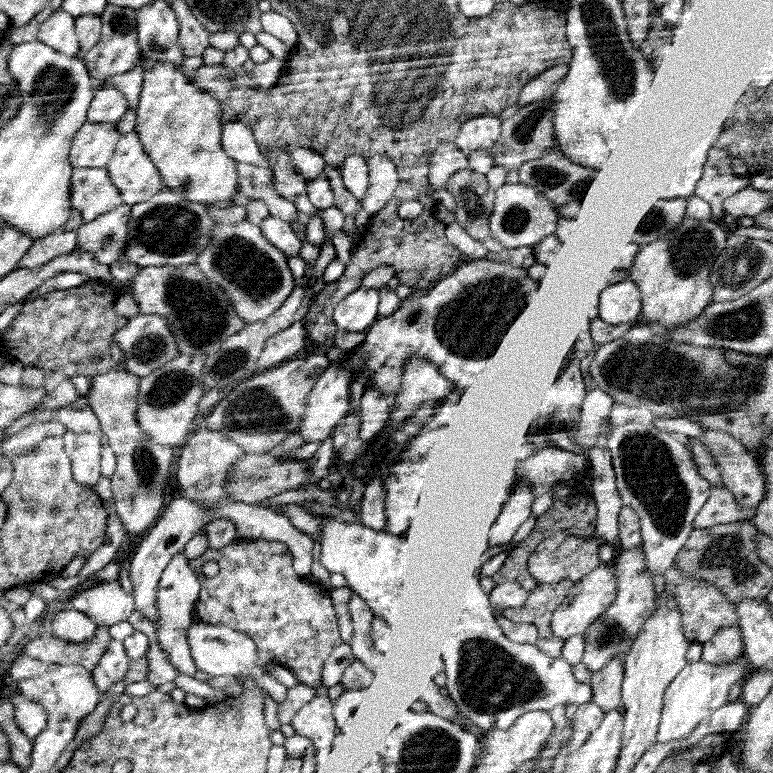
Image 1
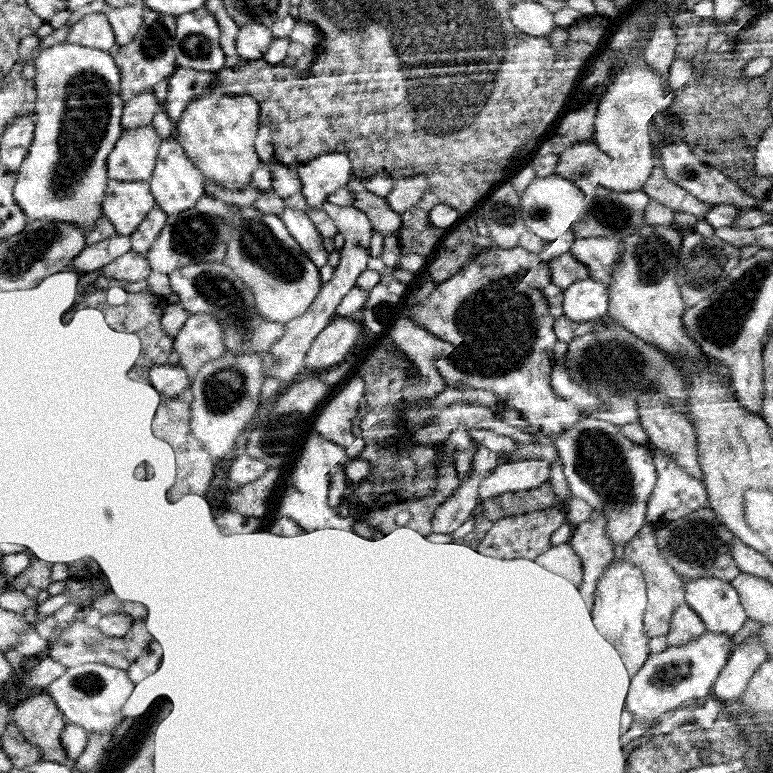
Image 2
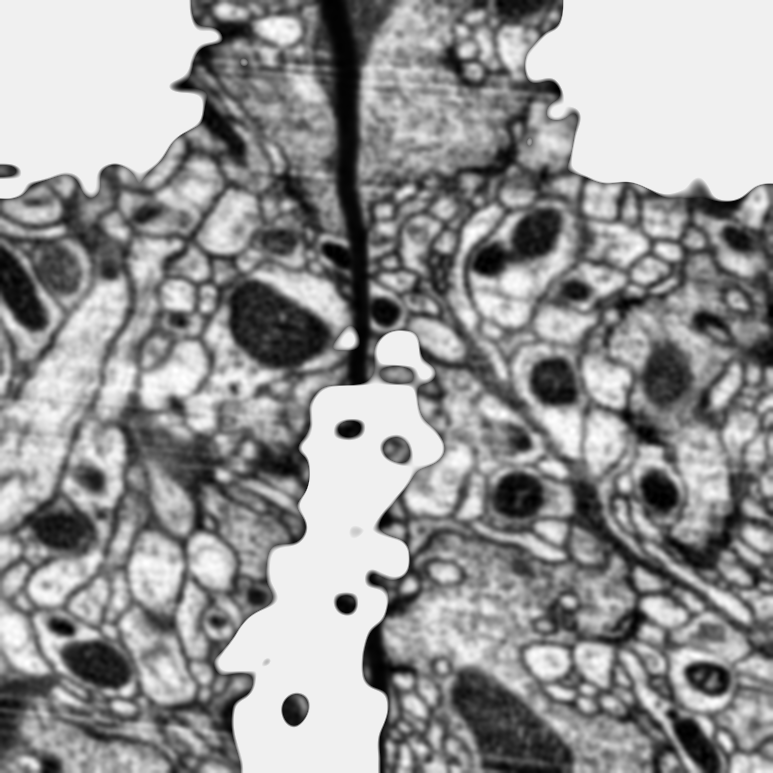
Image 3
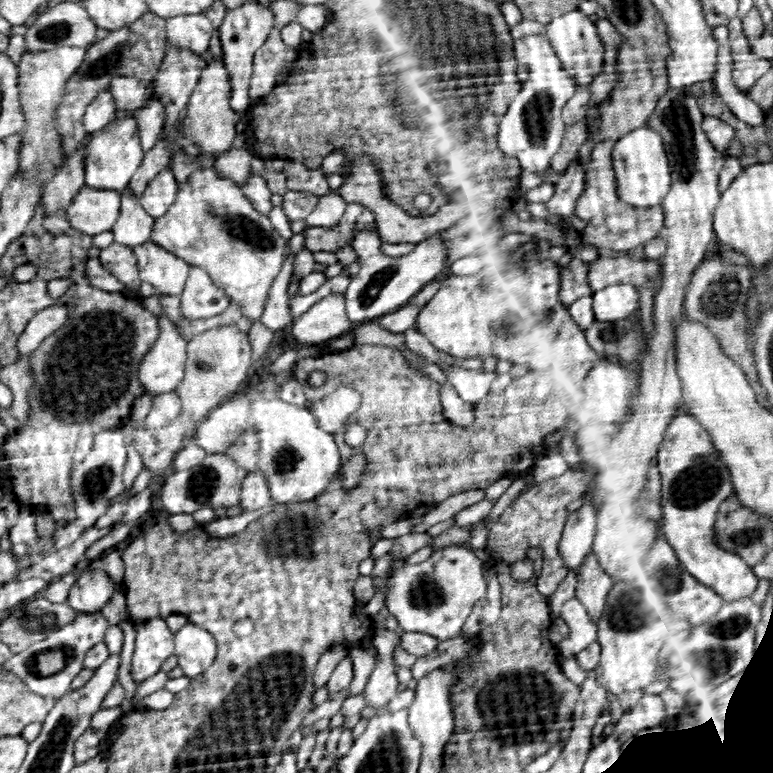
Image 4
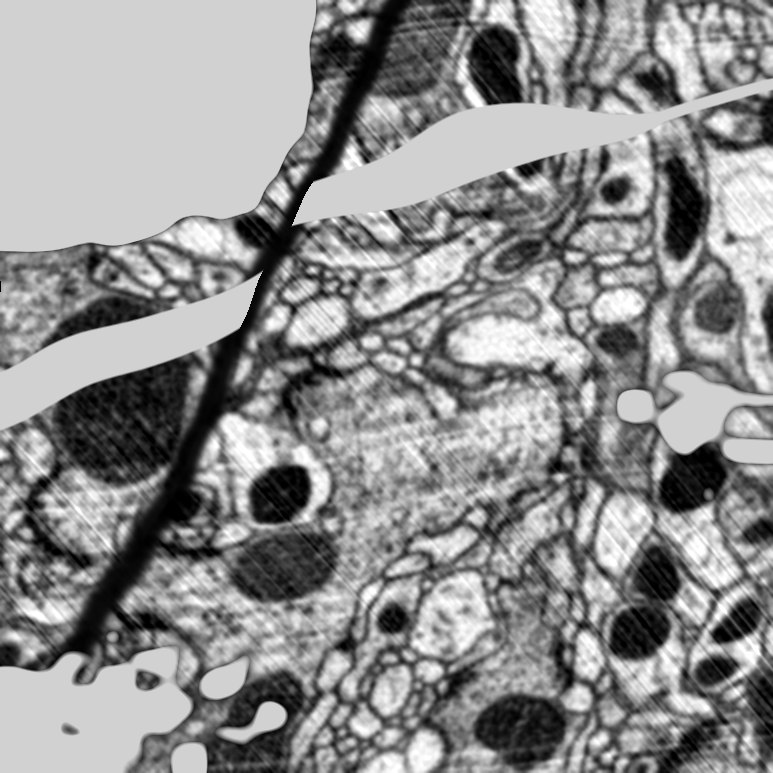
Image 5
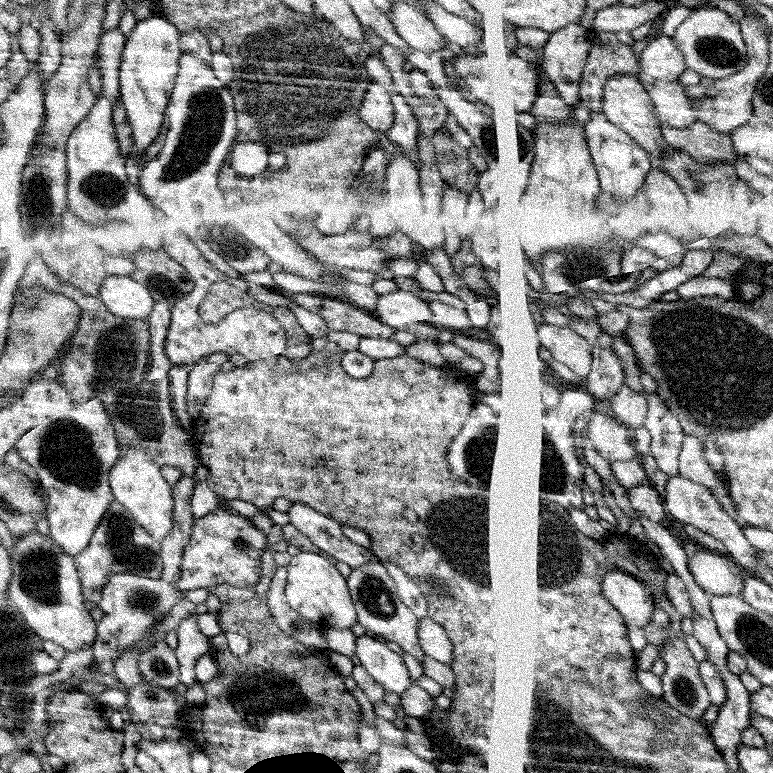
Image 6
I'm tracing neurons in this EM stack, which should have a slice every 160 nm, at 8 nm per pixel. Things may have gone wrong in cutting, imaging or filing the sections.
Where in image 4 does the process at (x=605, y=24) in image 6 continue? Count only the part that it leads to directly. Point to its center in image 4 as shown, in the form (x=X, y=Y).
(x=110, y=8)

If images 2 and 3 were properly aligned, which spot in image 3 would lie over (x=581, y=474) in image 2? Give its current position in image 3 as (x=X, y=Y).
(x=186, y=467)

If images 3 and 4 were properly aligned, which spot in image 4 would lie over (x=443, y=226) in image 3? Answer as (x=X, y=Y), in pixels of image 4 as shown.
(x=308, y=216)

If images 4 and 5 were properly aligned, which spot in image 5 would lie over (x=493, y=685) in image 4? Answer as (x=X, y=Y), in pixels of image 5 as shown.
(x=501, y=719)

